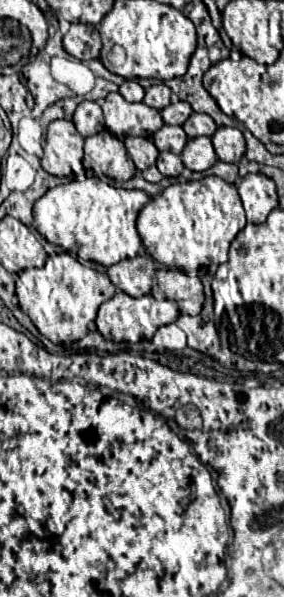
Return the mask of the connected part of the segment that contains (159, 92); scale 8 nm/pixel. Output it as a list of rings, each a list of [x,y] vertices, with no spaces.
[[[157,83],[157,85],[151,85],[147,91],[145,91],[145,99],[143,99],[145,105],[153,107],[153,109],[165,109],[169,103],[171,103],[171,89],[163,83]]]

